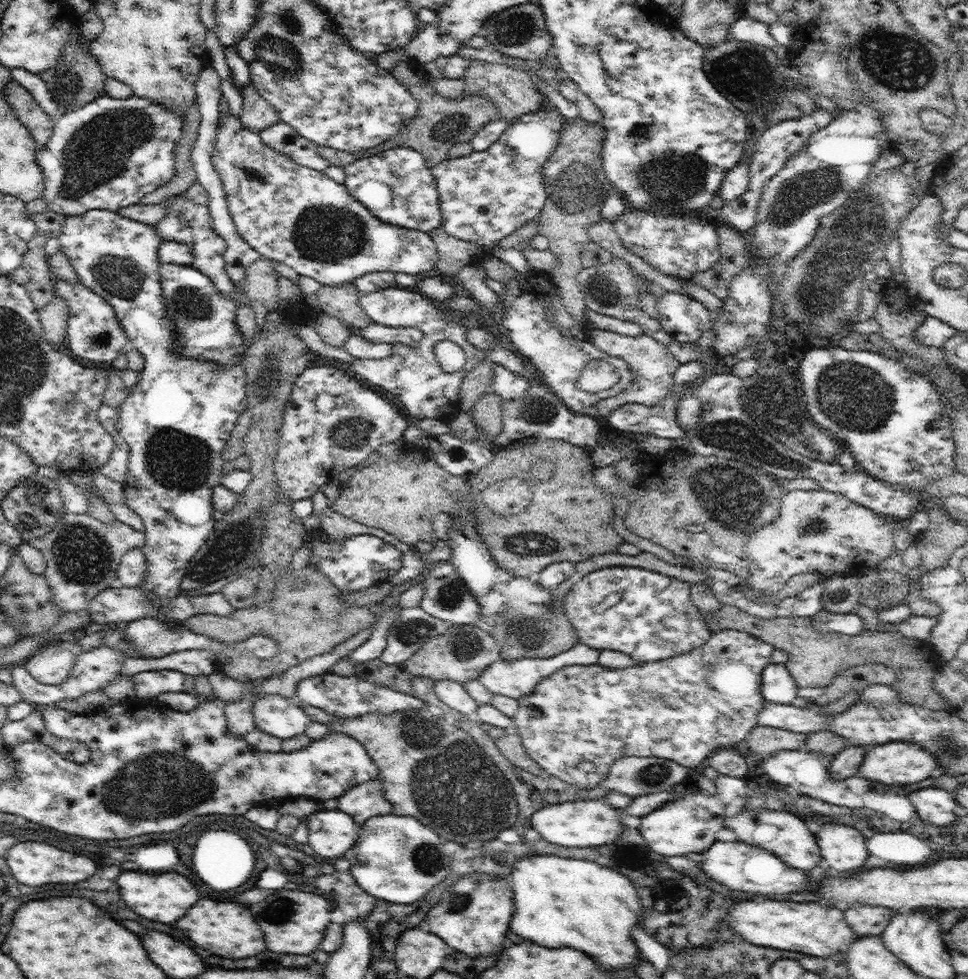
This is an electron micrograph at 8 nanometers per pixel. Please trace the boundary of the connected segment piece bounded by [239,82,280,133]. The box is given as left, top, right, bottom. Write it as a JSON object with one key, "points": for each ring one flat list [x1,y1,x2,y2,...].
{"points":[[251,82,240,90,243,98,243,110,239,119,244,127,259,133,280,121,276,109,255,89]]}

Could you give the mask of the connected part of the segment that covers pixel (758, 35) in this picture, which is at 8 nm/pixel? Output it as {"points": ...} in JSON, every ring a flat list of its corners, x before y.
{"points":[[739,18,728,30,730,39,745,41,760,46,767,46,773,50,773,53,782,60,785,56,790,56,790,50,787,46,778,44,770,36,769,24,760,22,755,18]]}

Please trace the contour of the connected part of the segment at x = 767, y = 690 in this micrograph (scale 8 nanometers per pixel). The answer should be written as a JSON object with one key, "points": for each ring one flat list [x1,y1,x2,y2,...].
{"points":[[768,663,762,673,762,696,766,703,791,704,798,687,783,663]]}

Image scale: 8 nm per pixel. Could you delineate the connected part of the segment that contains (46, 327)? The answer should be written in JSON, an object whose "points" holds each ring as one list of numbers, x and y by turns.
{"points":[[55,298,38,312,43,334,51,343,60,344,66,340,68,328,68,308,62,298]]}

